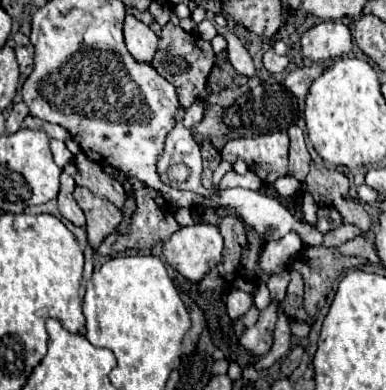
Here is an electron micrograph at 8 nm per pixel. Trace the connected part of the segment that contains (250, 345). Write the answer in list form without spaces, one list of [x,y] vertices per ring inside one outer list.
[[[271,303],[267,309],[261,311],[259,321],[253,327],[243,331],[243,335],[239,337],[239,343],[255,357],[267,355],[273,345],[273,329],[275,329],[277,317],[279,317],[279,309],[275,303]]]

